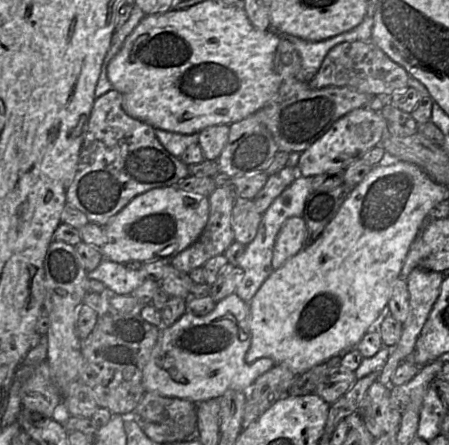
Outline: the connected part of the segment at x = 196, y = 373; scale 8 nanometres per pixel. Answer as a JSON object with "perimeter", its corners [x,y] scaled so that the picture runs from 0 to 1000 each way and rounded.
{"perimeter":[[[526,656],[483,679],[461,708],[437,708],[416,697],[381,733],[356,735],[350,769],[318,831],[318,867],[325,881],[416,897],[432,906],[488,894],[512,874],[550,881],[577,845],[615,820],[604,804],[579,804],[559,818],[550,816],[546,800],[557,771],[557,685]]]}

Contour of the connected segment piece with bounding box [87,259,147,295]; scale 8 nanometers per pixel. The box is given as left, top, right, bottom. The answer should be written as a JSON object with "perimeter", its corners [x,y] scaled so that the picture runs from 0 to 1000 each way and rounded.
{"perimeter":[[[229,582],[214,604],[194,613],[198,627],[225,631],[247,661],[290,663],[325,627],[321,598],[296,609],[278,593]]]}

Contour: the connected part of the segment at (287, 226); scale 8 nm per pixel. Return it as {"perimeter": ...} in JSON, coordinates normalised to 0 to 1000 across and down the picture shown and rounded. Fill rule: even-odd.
{"perimeter":[[[675,485],[639,492],[624,512],[610,551],[606,602],[617,607],[682,553],[684,508]]]}

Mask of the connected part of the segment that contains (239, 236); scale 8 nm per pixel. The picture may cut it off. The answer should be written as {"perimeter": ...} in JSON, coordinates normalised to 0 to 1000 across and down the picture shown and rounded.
{"perimeter":[[[526,447],[517,474],[517,515],[521,537],[552,551],[568,535],[584,481],[568,463],[563,447]]]}

